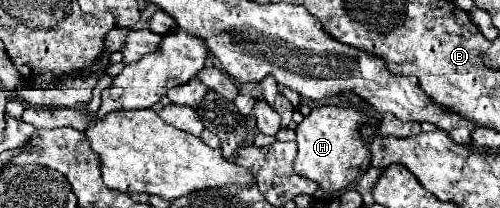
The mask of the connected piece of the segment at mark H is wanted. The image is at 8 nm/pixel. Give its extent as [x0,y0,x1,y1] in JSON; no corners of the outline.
[294,106,376,192]

